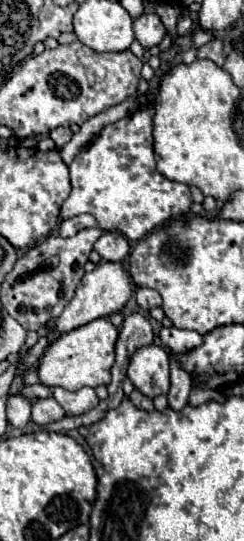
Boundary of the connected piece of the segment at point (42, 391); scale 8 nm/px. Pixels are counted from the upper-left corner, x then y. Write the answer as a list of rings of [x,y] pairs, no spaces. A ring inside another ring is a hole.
[[[38,383],[38,385],[32,385],[32,387],[24,387],[22,389],[22,395],[26,395],[28,399],[44,399],[44,397],[50,397],[50,387]]]

